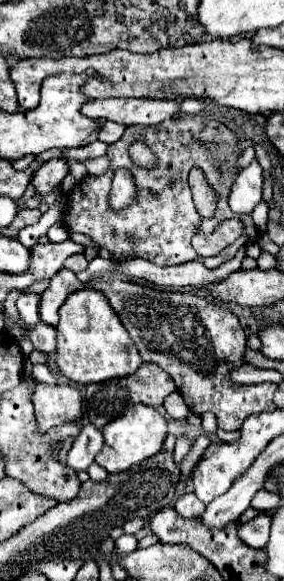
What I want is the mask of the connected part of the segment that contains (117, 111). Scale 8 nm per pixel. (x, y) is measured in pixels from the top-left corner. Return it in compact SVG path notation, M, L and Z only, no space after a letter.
M111 98L89 100L81 106L81 114L95 120L111 120L123 126L151 126L179 114L175 100L149 100L149 98Z

